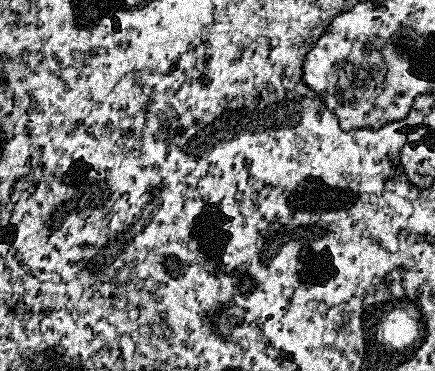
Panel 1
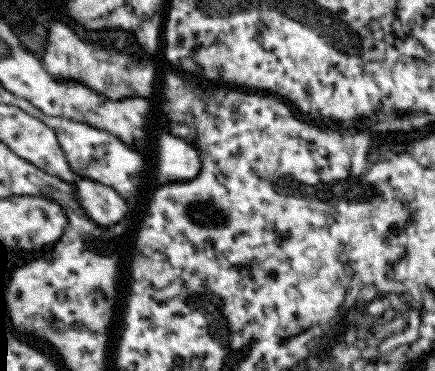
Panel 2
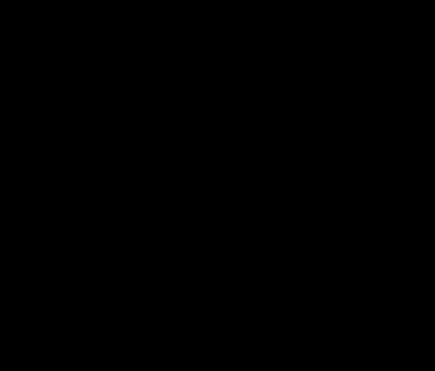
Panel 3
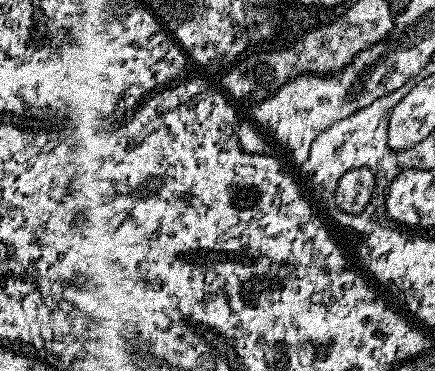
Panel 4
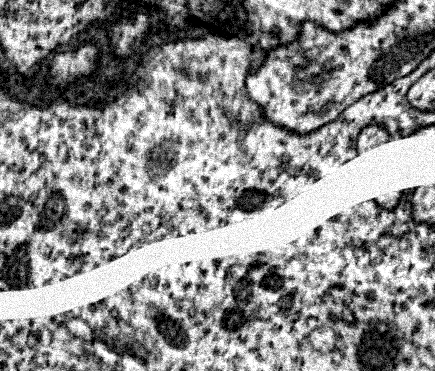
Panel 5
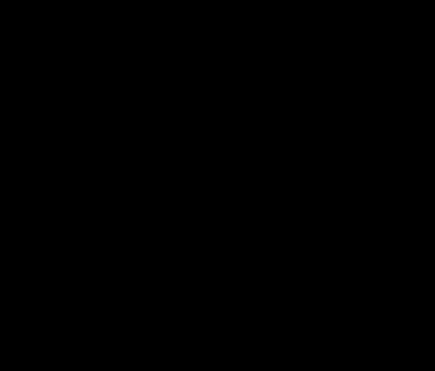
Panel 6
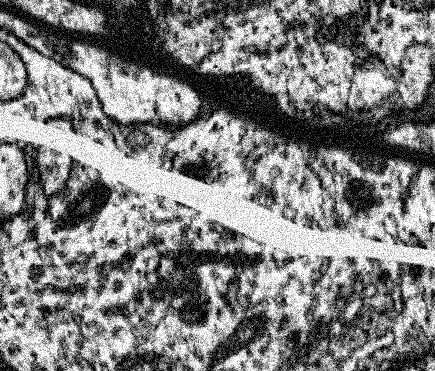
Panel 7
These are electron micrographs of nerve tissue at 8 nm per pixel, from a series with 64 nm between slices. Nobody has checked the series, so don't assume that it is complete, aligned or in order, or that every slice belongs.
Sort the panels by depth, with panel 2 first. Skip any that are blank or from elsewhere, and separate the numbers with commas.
2, 4, 7, 5, 1

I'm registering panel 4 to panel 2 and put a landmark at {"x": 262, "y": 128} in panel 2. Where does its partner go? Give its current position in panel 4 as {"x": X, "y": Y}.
{"x": 172, "y": 123}

